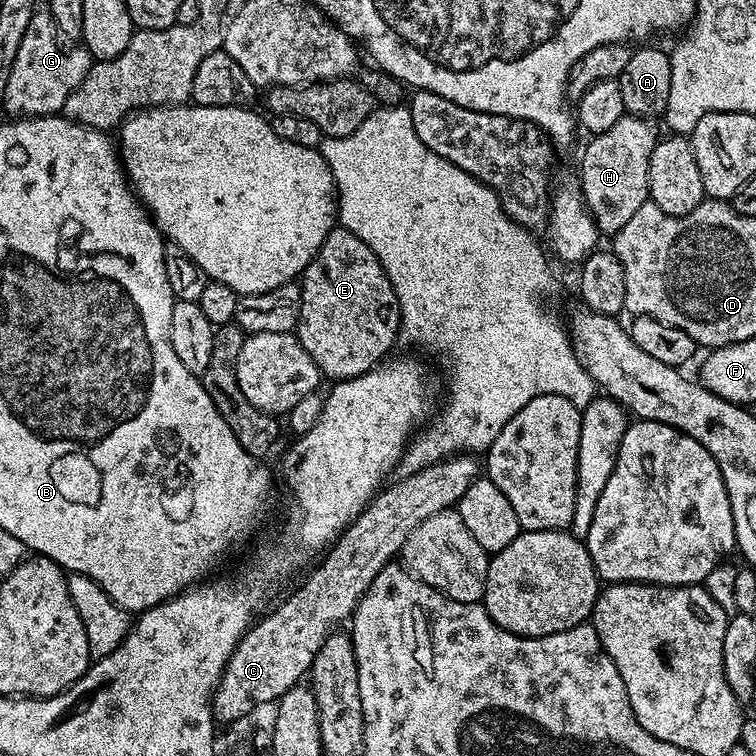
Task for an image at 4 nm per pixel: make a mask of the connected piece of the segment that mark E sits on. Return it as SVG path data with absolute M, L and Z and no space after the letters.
M333 228L326 242L322 242L318 254L302 273L300 293L302 310L294 334L300 339L306 354L314 358L321 377L328 379L329 376L329 381L349 380L371 372L389 355L387 352L391 350L392 343L400 336L398 298L390 278L386 278L386 270L382 270L382 262L378 262L374 250L370 250L362 238L350 234L345 228Z

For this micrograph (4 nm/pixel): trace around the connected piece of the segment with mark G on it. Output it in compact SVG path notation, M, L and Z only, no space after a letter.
M37 10L26 26L26 35L18 46L18 58L10 70L10 82L6 82L6 98L2 108L13 117L54 116L63 113L66 98L86 78L94 61L83 43L66 38L58 30L58 22L47 10Z

